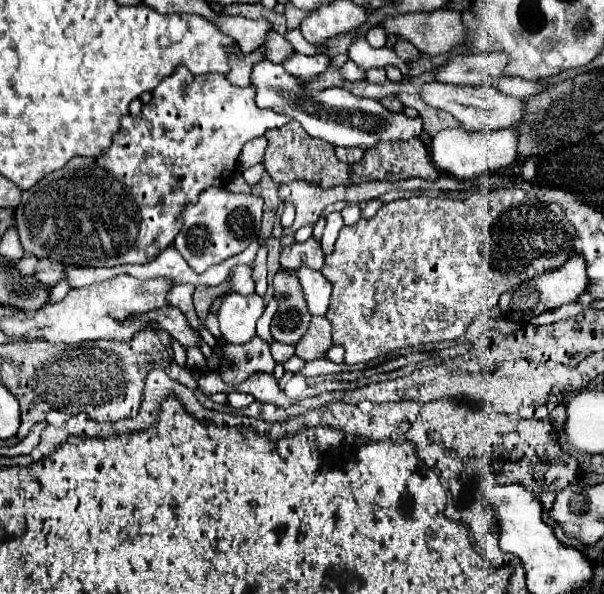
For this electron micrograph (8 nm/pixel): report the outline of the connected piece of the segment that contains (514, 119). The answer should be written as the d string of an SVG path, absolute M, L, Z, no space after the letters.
M432 82L422 86L422 98L440 110L450 112L454 118L458 118L466 130L478 132L478 130L500 130L510 128L518 124L526 114L526 104L520 98L506 96L500 90L486 86L486 88L464 88L464 86L450 86L442 82Z

